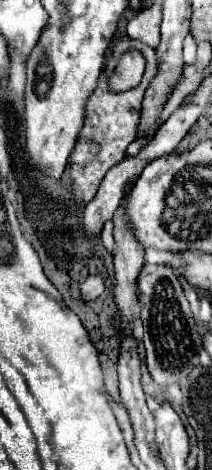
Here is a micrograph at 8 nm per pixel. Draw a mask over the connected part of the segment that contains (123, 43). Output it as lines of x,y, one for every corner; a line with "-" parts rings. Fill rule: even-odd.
121,36
115,40
113,46
113,54
105,64
105,70
99,76
99,84
93,92
93,96
87,102
87,110
85,110
85,124
79,132
75,150
71,152
71,182
73,182
73,190
75,190
75,200
79,204
87,204
93,200
103,176
107,174
109,168
113,168
115,164
119,164
125,158
125,150
127,146
135,140
137,136
137,124
139,124
139,116
141,116
141,100
143,100
143,92
149,86
149,82
153,80
153,76
157,74
157,60
155,60
155,52
147,46
141,44
137,40
131,40
129,36
-
129,50
139,50
145,56
147,68
141,80
141,86
125,90
125,92
111,92
107,82
119,62
119,58
129,52

